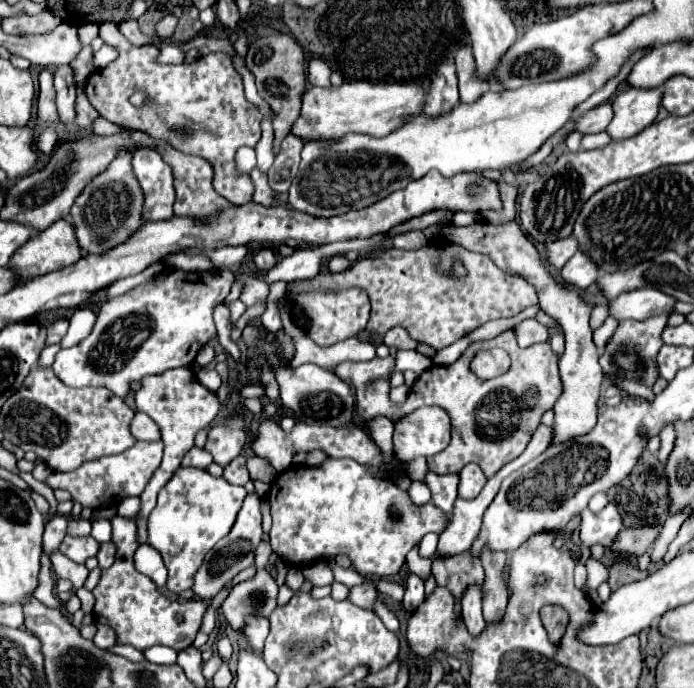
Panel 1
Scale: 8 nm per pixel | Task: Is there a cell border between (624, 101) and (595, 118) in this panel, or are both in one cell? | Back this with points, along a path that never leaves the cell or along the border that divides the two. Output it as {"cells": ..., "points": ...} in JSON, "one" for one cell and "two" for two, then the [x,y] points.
{"cells":"two","points":[[605,131],[608,128],[608,125],[610,124],[610,121],[612,121],[613,117],[613,109],[610,101]]}

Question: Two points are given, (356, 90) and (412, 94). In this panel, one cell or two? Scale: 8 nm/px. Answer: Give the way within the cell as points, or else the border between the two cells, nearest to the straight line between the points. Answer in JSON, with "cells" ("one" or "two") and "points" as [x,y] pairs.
{"cells":"one","points":[[384,94]]}

